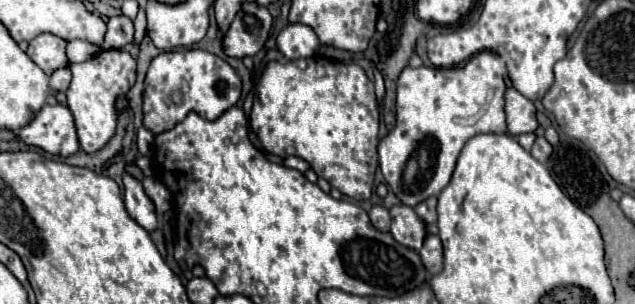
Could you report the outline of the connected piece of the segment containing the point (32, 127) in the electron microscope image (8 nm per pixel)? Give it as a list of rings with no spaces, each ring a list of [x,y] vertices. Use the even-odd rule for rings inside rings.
[[[45,104],[27,126],[17,130],[17,138],[63,158],[79,152],[73,116],[67,106],[59,104]]]

